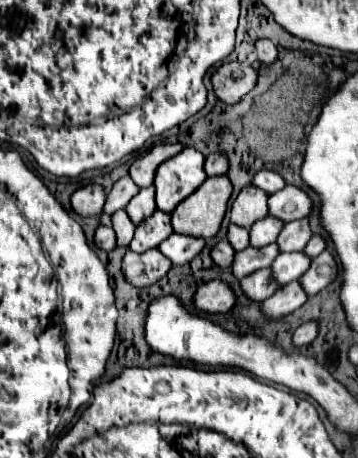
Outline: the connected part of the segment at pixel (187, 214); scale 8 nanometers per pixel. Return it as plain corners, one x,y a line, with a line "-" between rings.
227,175
207,177
197,191
175,207
171,215
173,231
205,239
215,237
227,213
231,193
233,185

